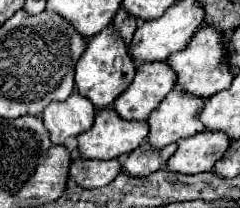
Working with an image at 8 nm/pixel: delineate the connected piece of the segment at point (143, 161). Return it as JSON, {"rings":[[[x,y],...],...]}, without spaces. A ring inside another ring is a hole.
{"rings":[[[143,142],[139,148],[135,148],[127,158],[123,160],[123,170],[131,176],[147,176],[159,168],[163,168],[169,160],[169,156],[175,152],[177,144],[169,144],[161,150],[151,148],[151,144]]]}

